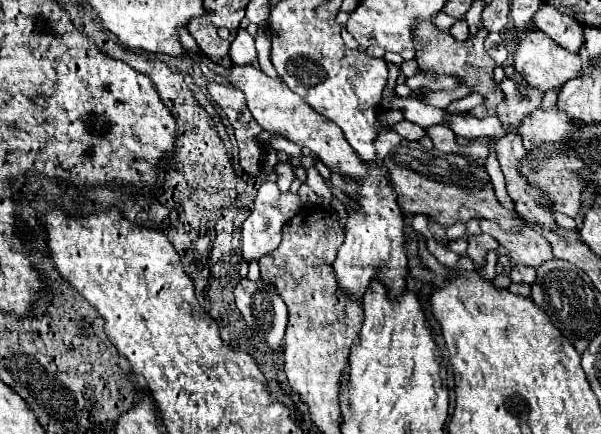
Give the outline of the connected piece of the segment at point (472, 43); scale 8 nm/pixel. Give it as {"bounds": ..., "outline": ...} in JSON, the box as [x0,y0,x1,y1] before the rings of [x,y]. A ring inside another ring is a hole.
{"bounds":[412,19,502,109],"outline":[[[416,19],[412,23],[412,39],[414,39],[416,61],[418,61],[420,69],[424,69],[428,73],[436,73],[436,75],[458,75],[464,83],[472,85],[474,91],[478,91],[486,97],[484,105],[488,109],[494,109],[502,99],[502,91],[496,89],[494,79],[492,79],[492,71],[494,71],[496,63],[484,49],[486,37],[488,37],[488,31],[478,29],[476,35],[472,35],[464,41],[458,41],[450,35],[450,31],[440,31],[432,19]]]}

